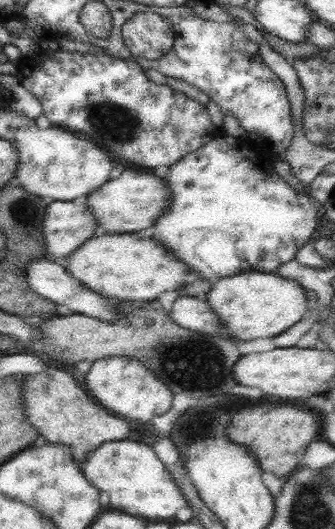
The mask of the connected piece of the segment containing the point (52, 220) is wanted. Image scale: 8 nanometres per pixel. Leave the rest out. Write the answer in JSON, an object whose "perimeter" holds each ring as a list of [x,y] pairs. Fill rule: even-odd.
{"perimeter":[[[84,199],[52,201],[42,217],[46,257],[70,257],[84,241],[96,235],[96,221]]]}

